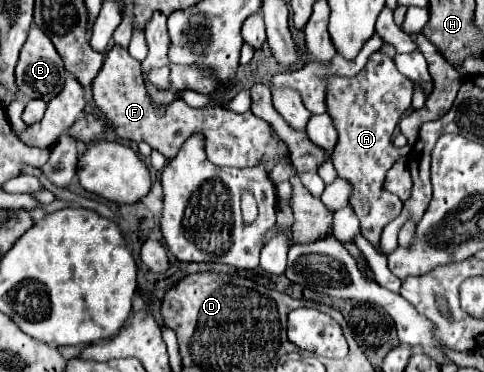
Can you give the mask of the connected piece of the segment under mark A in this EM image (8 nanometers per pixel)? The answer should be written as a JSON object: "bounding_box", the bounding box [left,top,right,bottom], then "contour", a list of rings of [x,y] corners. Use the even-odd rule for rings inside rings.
{"bounding_box":[325,51,413,251],"contour":[[[375,51],[355,77],[329,77],[325,93],[327,113],[333,117],[335,129],[339,133],[331,161],[337,175],[353,183],[349,205],[355,209],[361,221],[361,235],[379,251],[383,227],[397,219],[403,207],[399,197],[383,191],[383,179],[395,161],[411,153],[412,147],[408,144],[402,148],[393,147],[391,137],[401,115],[411,105],[413,83],[409,77],[399,73],[391,57]]]}

